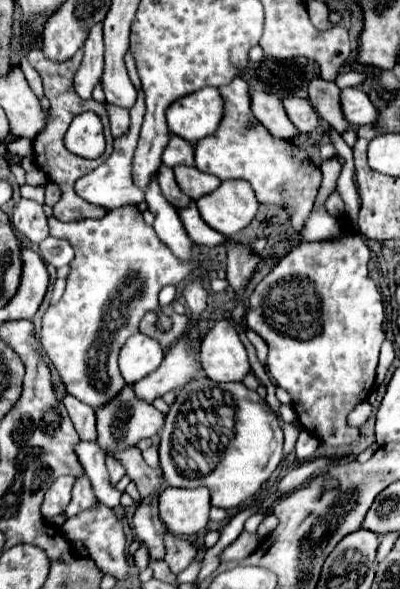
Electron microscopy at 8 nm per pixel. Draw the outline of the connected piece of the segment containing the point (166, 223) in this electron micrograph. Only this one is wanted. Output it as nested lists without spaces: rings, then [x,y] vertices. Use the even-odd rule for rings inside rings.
[[[153,178],[151,186],[145,192],[145,202],[147,202],[147,210],[155,216],[155,232],[157,236],[173,250],[175,256],[179,256],[181,260],[191,258],[191,240],[187,238],[187,232],[177,216],[175,206],[171,206],[169,202],[165,202],[165,198],[159,192],[159,186]]]

